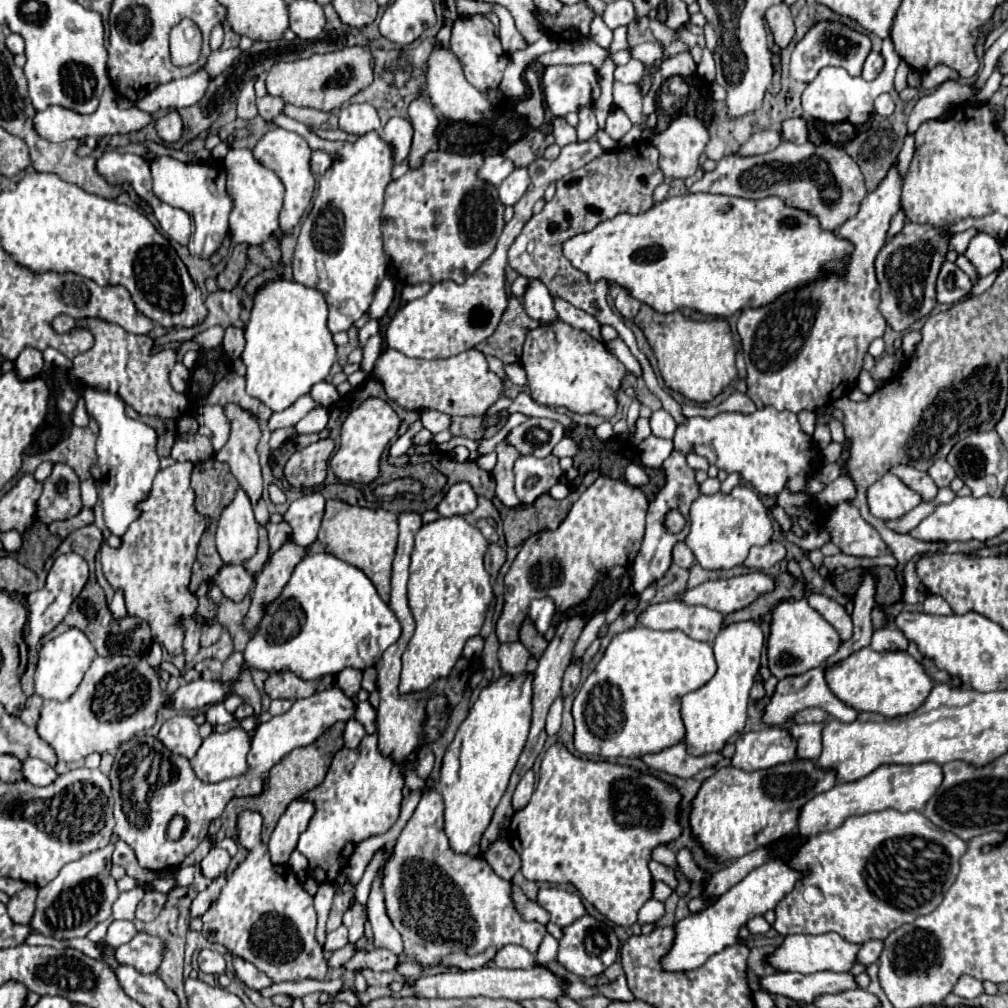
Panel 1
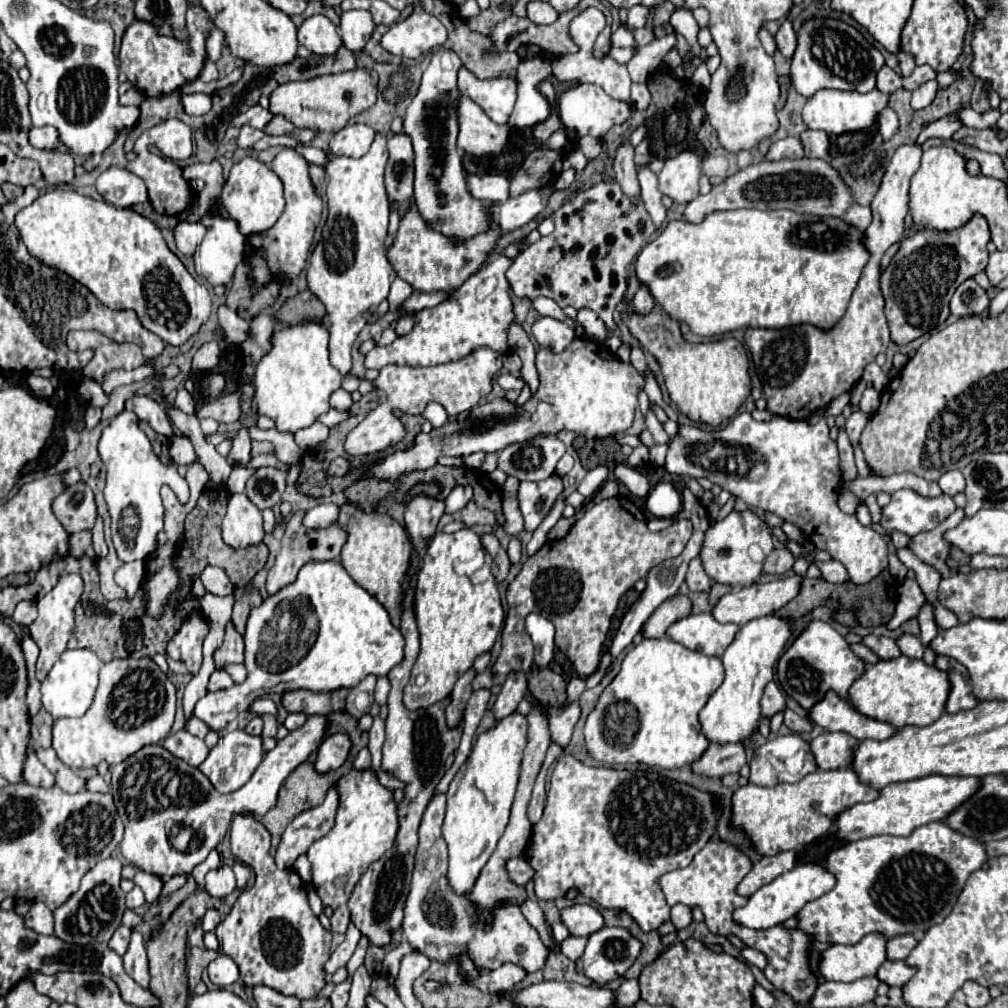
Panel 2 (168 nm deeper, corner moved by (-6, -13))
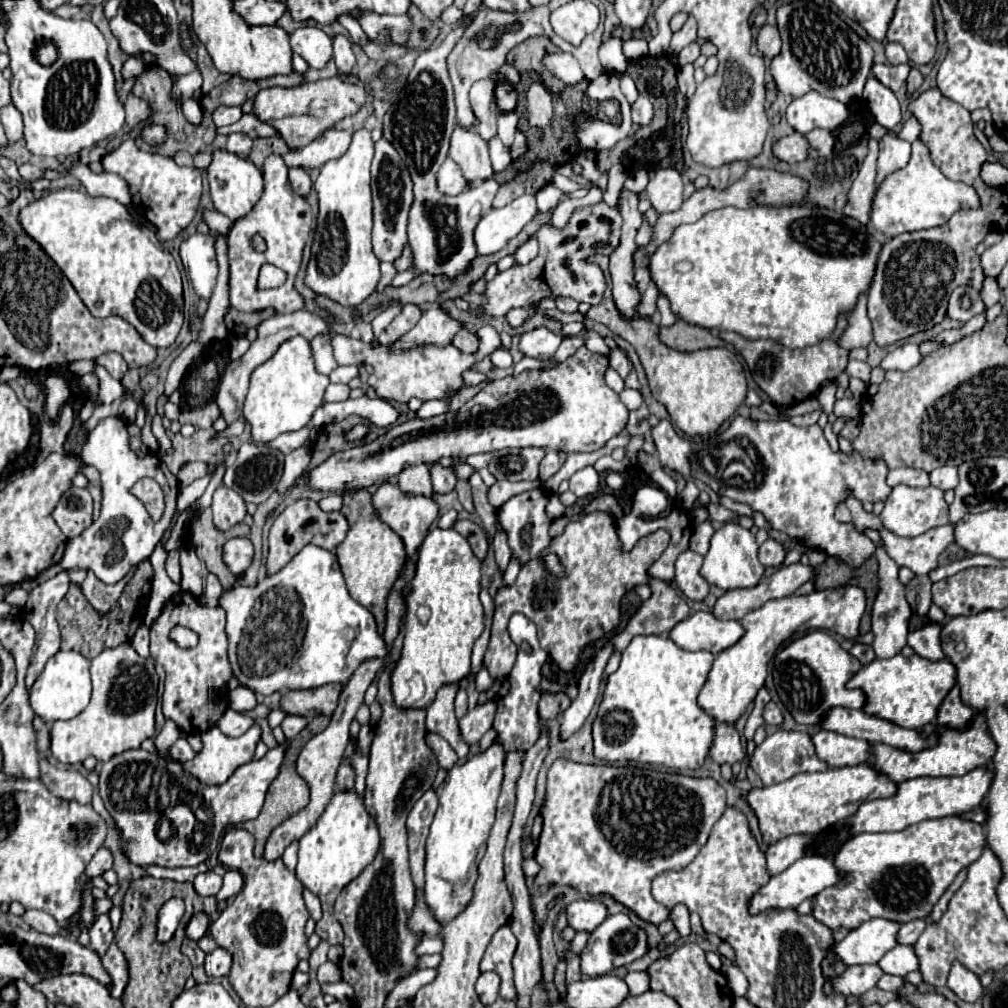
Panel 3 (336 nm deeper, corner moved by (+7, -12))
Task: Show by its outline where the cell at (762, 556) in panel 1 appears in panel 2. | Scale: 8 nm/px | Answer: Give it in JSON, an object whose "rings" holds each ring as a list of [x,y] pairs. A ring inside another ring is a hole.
{"rings":[[[784,547],[784,549],[774,549],[766,561],[764,561],[764,573],[774,573],[774,575],[782,575],[786,571],[790,571],[794,565],[794,555]]]}

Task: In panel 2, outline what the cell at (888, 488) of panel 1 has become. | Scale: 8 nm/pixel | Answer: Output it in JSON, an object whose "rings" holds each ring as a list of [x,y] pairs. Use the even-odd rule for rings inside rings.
{"rings":[[[900,489],[892,493],[892,501],[882,509],[880,525],[888,531],[900,531],[914,537],[922,531],[932,531],[942,523],[956,505],[950,495],[922,497],[912,489]]]}

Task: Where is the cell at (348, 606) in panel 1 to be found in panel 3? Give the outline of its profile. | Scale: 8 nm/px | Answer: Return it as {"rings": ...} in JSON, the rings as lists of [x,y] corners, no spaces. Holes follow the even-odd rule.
{"rings":[[[307,544],[281,572],[267,576],[257,586],[239,586],[223,592],[219,606],[227,612],[229,662],[233,674],[241,686],[263,696],[283,690],[319,688],[331,682],[347,684],[365,660],[387,656],[387,644],[377,632],[373,614],[349,596],[335,554],[313,544]]]}

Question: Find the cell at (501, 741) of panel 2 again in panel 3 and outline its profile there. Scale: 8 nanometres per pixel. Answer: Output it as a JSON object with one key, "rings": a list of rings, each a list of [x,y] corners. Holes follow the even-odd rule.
{"rings":[[[495,738],[487,750],[469,756],[463,764],[455,764],[437,790],[439,808],[427,838],[425,902],[441,924],[455,918],[473,898],[481,861],[475,860],[475,856],[487,842],[489,830],[495,822],[495,806],[503,782],[503,762],[505,748],[501,740]]]}

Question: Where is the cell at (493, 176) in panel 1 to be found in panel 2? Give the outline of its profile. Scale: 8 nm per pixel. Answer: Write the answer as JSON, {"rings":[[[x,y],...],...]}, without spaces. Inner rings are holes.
{"rings":[[[468,175],[466,177],[468,191],[476,199],[484,201],[506,201],[508,199],[508,179],[504,175]]]}

